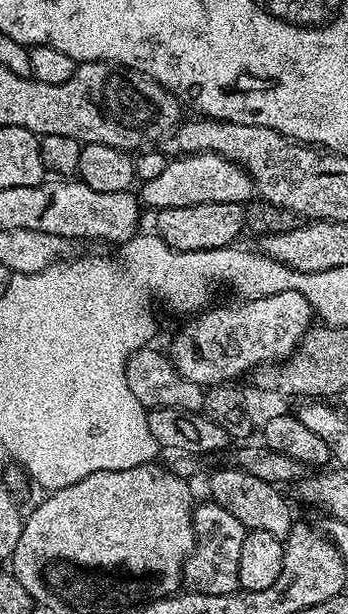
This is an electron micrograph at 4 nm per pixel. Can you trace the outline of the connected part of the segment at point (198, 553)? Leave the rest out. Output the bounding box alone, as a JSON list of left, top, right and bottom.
[183,499,248,594]

